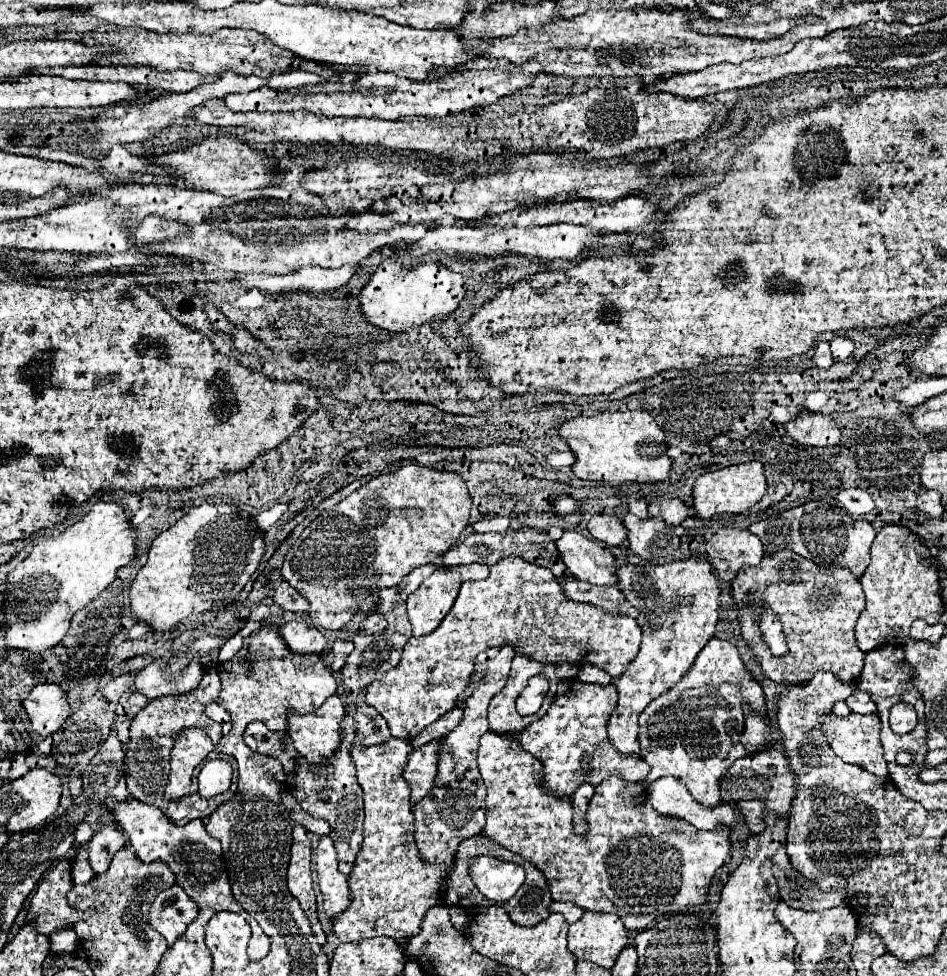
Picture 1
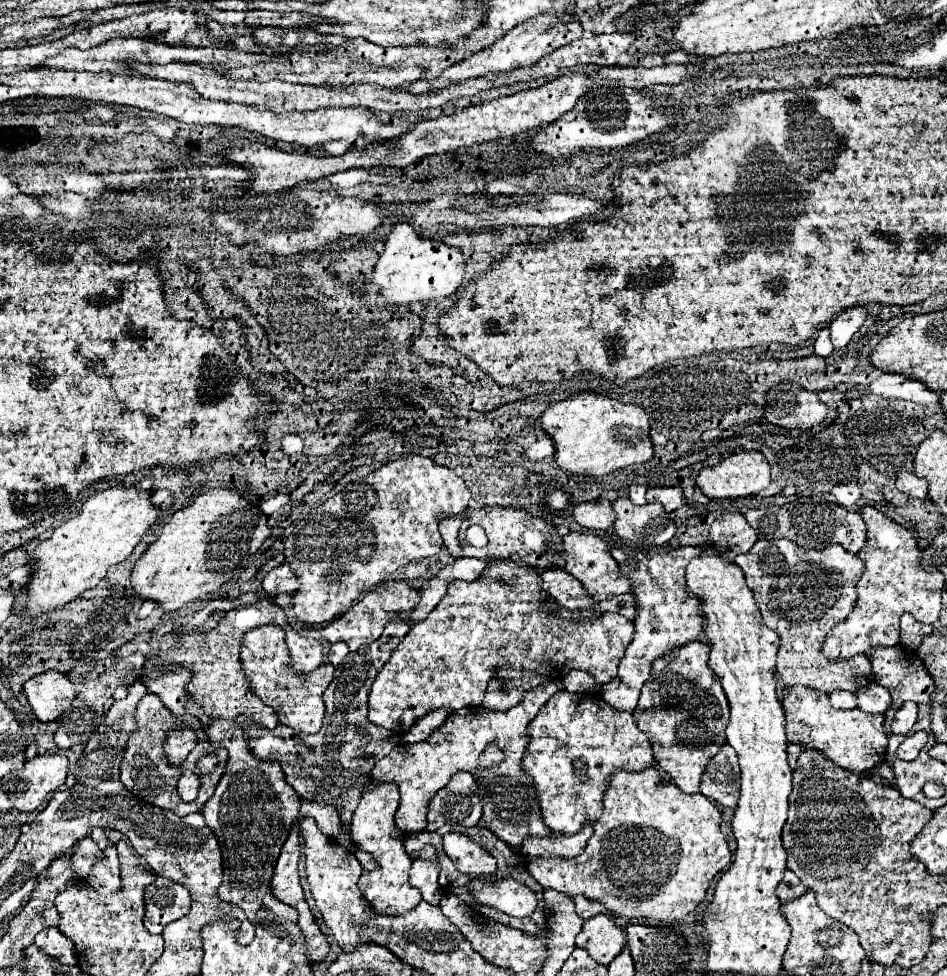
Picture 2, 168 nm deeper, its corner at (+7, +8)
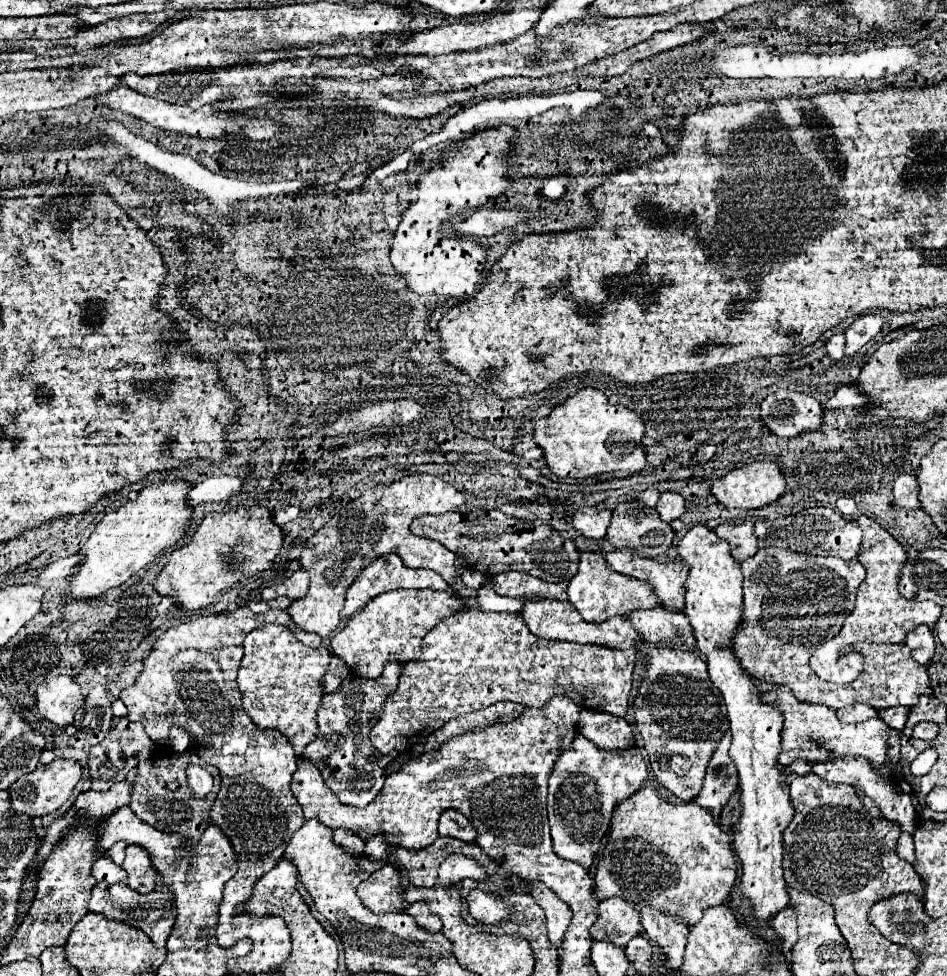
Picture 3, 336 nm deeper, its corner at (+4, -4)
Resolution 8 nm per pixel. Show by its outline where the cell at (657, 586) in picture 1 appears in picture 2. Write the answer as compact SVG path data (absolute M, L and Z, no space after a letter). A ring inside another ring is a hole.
M626 545L612 547L610 553L618 561L622 575L632 581L632 595L638 601L638 615L634 621L634 639L628 645L624 657L620 659L616 679L612 679L612 683L602 685L602 699L608 705L622 711L634 711L640 689L650 677L652 661L674 647L680 647L688 641L696 641L702 633L704 619L700 615L700 601L688 595L684 579L686 565L690 563L690 559L698 557L700 551L700 547L680 547L664 553L645 553Z

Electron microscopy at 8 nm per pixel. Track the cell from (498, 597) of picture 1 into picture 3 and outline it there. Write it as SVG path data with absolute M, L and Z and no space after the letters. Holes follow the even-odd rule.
M469 607L469 609L463 609L463 611L457 611L455 615L449 615L449 619L443 619L441 623L437 623L425 637L423 637L423 643L421 643L421 657L417 661L411 661L411 663L405 663L403 665L403 671L401 671L401 677L399 677L399 685L397 685L397 691L385 699L383 703L383 715L379 715L379 721L377 725L371 729L371 743L377 747L379 753L387 755L389 751L397 749L397 751L407 751L411 749L415 743L419 743L419 739L427 739L427 735L431 735L431 731L439 729L443 723L451 721L451 719L457 719L459 715L465 715L465 713L471 713L471 711L479 711L479 709L485 709L497 701L515 701L515 703L521 703L521 705L529 705L529 707L541 707L547 699L555 697L555 695L567 695L575 705L583 707L583 709L599 709L599 711L607 711L611 715L617 715L617 717L625 717L627 709L629 709L629 699L631 699L631 675L633 675L633 667L635 667L635 655L637 655L637 649L635 645L629 647L629 649L615 649L615 647L601 647L601 645L579 645L579 643L567 643L567 641L545 641L545 639L539 639L535 635L531 635L531 631L527 629L527 625L523 623L523 615L521 613L485 613L485 611L479 611L475 607Z

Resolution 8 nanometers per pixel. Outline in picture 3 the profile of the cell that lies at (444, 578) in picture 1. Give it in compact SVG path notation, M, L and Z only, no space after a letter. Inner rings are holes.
M465 571L465 573L461 575L461 581L463 581L463 585L469 587L469 589L479 589L479 587L485 583L485 575L479 573L479 571Z

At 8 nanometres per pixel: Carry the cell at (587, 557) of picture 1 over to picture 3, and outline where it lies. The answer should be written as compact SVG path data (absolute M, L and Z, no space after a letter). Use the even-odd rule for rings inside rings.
M581 551L579 571L569 581L567 595L569 595L569 601L573 603L573 607L581 613L581 617L591 623L601 623L615 615L629 615L631 611L653 609L659 605L653 589L647 583L613 571L611 565L605 563L603 553L597 553L597 551Z

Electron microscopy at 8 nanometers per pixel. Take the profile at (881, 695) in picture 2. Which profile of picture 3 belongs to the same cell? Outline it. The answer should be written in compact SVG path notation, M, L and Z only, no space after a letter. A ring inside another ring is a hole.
M887 707L883 711L877 711L877 717L881 717L891 729L901 731L907 721L907 707Z

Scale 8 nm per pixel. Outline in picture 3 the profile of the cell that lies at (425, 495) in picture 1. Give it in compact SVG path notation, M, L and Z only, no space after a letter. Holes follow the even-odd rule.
M429 473L405 475L391 485L365 491L355 501L347 503L341 513L335 513L325 527L321 527L313 537L305 541L301 549L301 567L307 569L311 577L309 593L303 599L293 601L287 613L303 631L317 633L321 637L331 635L339 625L343 599L347 587L351 585L351 579L355 579L355 575L359 575L359 571L363 571L367 563L373 563L375 559L379 559L379 555L387 553L397 553L411 569L433 569L449 585L453 585L459 577L453 565L455 555L437 541L413 535L409 525L419 515L459 511L461 505L463 493L445 483L441 477Z

